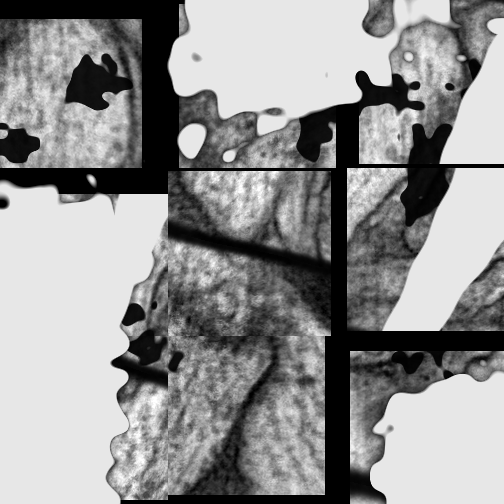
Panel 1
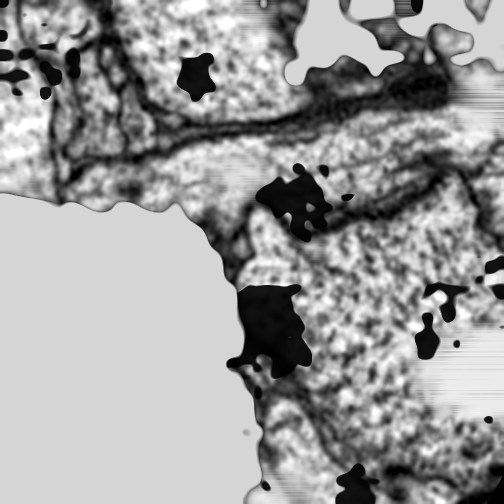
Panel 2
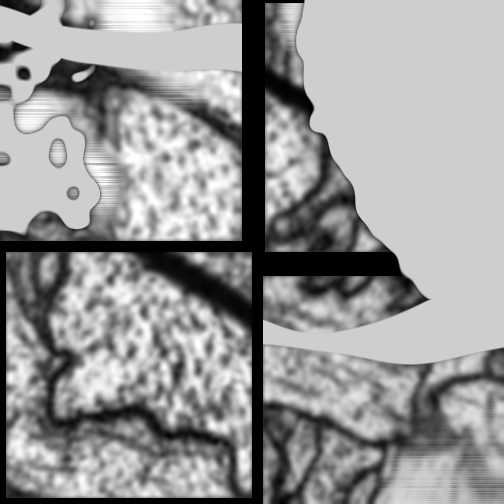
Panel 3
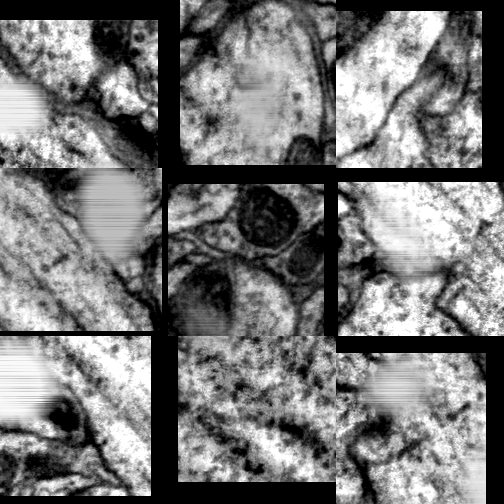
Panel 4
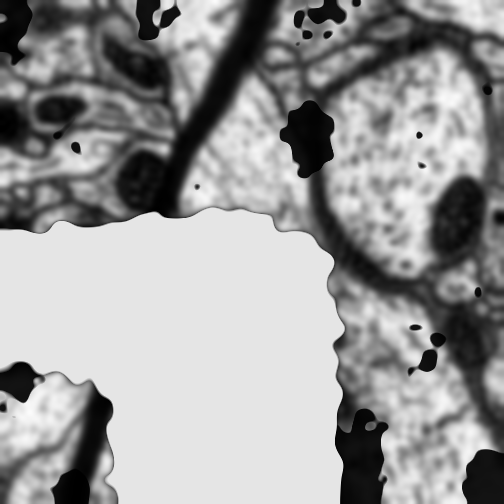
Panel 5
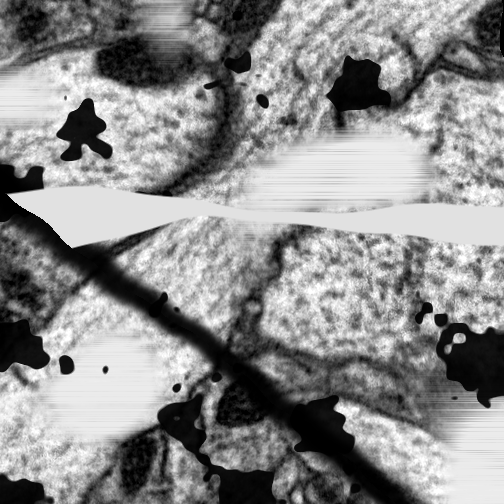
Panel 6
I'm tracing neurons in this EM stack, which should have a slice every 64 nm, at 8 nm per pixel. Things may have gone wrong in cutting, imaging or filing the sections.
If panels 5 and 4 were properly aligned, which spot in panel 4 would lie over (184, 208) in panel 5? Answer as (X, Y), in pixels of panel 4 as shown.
(379, 240)

